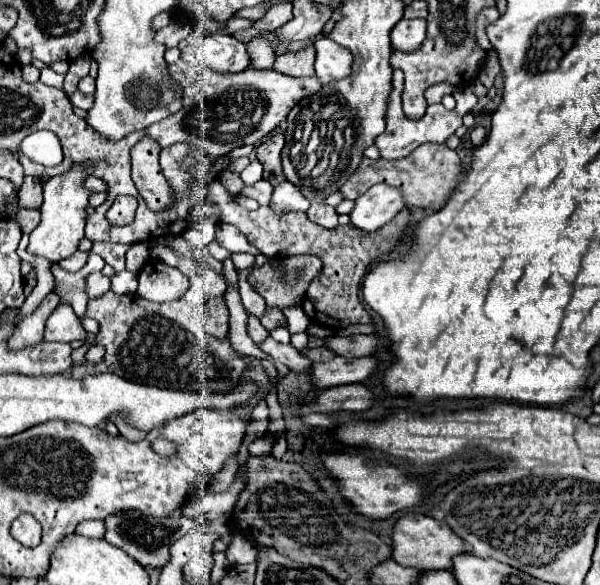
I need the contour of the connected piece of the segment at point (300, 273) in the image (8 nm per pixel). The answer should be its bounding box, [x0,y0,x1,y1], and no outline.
[248,255,321,307]

